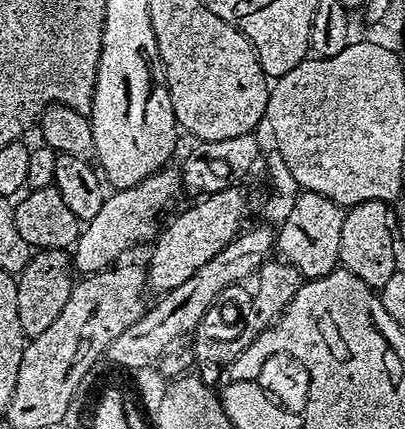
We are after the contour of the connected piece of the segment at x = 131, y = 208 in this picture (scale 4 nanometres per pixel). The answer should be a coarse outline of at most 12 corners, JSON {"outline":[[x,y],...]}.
{"outline":[[174,166],[111,191],[85,221],[73,271],[103,272],[149,245],[182,191]]}

